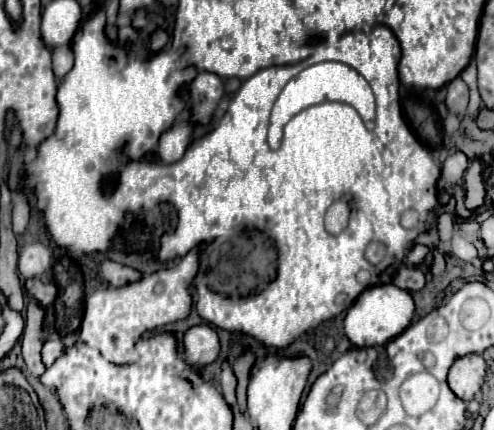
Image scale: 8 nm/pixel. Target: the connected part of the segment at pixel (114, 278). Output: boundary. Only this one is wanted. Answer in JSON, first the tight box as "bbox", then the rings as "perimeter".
{"bbox":[101,259,141,287],"perimeter":[[[105,259],[101,261],[101,275],[115,287],[121,287],[121,285],[127,285],[127,283],[133,283],[137,279],[141,279],[141,273],[131,269],[131,267],[125,267],[125,265],[119,265],[111,259]]]}

